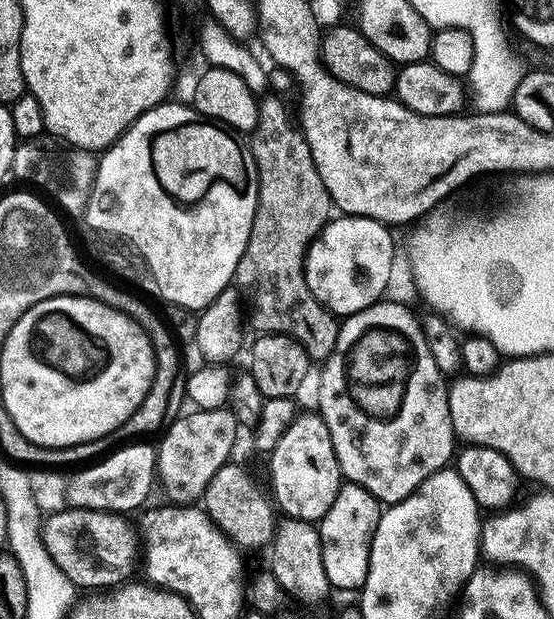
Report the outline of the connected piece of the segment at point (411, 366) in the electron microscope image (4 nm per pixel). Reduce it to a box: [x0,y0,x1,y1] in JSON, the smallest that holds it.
[317,299,457,506]

